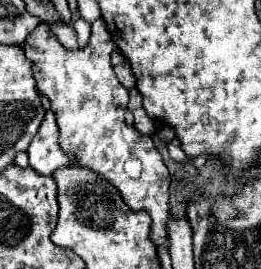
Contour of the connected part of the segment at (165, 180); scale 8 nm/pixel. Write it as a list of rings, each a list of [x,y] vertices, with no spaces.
[[[98,18],[92,24],[88,46],[76,52],[66,50],[56,40],[52,30],[42,22],[34,28],[34,32],[28,34],[20,48],[32,62],[38,92],[50,100],[50,108],[56,114],[56,124],[60,128],[60,148],[68,156],[74,156],[76,162],[82,162],[84,166],[112,180],[132,210],[148,210],[152,216],[152,242],[156,246],[166,246],[170,174],[152,138],[140,134],[134,126],[124,122],[128,90],[118,82],[110,64],[110,54],[116,46],[106,30],[104,20]]]

